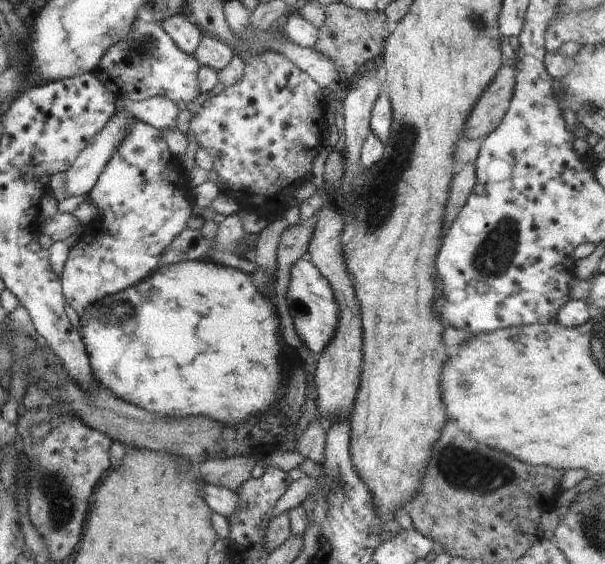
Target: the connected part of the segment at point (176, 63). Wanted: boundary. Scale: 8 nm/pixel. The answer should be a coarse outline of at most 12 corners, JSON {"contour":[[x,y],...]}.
{"contour":[[134,20],[93,73],[134,102],[201,99],[199,68]]}

